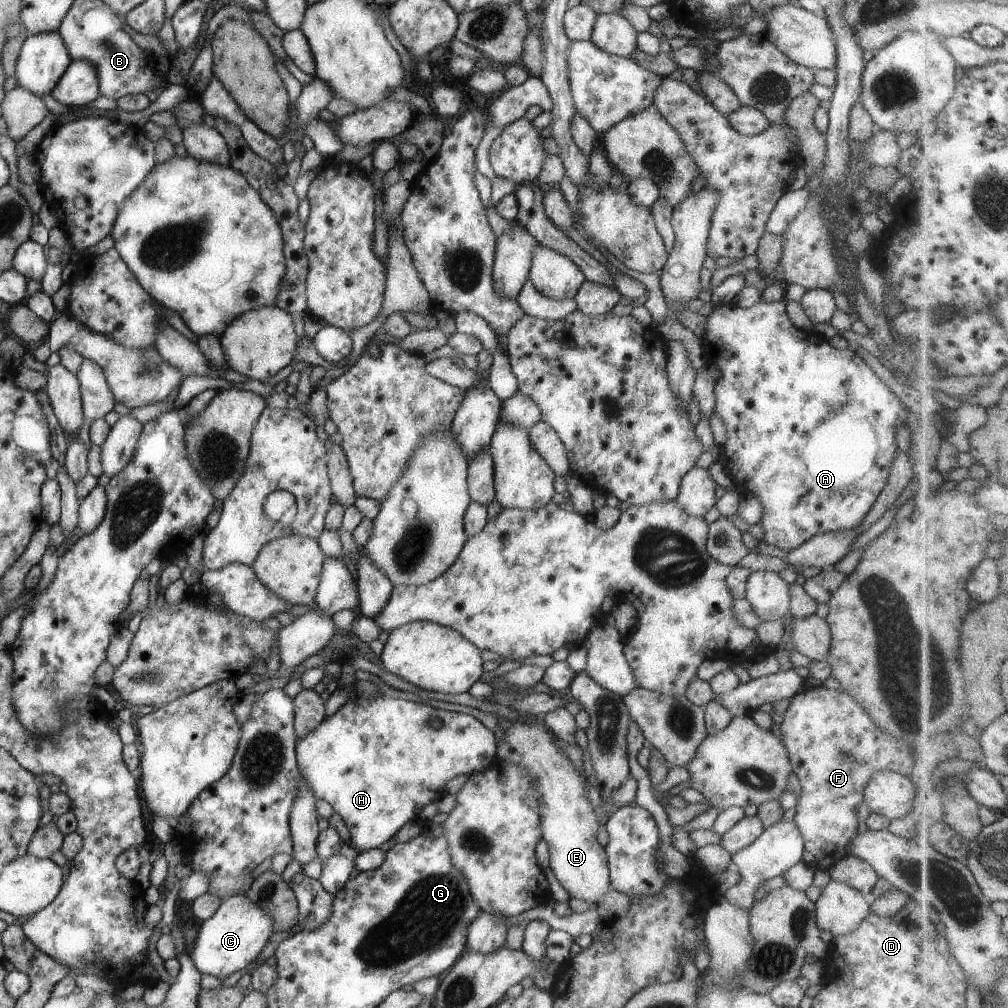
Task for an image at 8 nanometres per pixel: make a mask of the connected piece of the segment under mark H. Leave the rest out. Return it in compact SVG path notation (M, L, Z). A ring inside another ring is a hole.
M387 696L377 698L351 697L347 699L338 709L334 710L315 728L305 730L305 736L296 740L294 749L298 771L302 773L302 778L306 780L307 786L311 789L316 800L321 799L331 805L335 814L339 814L346 824L355 852L367 849L377 849L383 842L392 838L397 830L408 820L418 820L420 810L429 802L436 802L444 794L445 782L458 774L470 775L471 773L481 771L487 765L496 760L496 741L493 739L494 732L489 731L479 720L474 719L472 715L467 715L455 711L444 711L436 709L422 702L414 702L403 699L392 699Z

